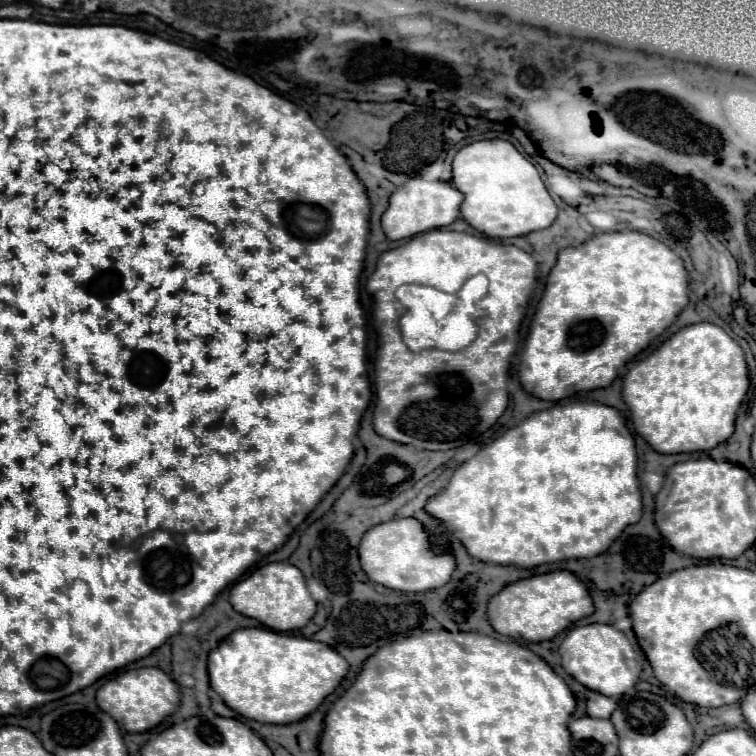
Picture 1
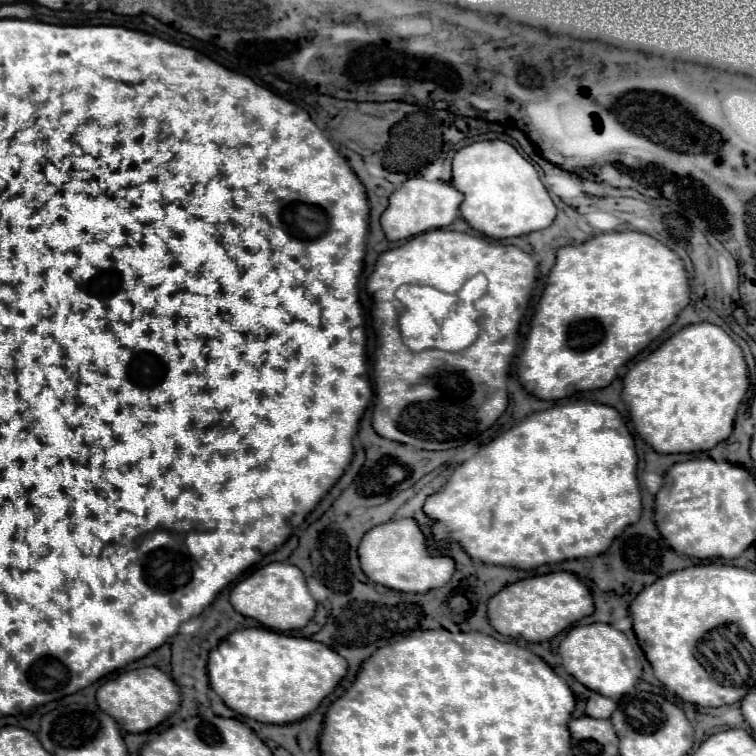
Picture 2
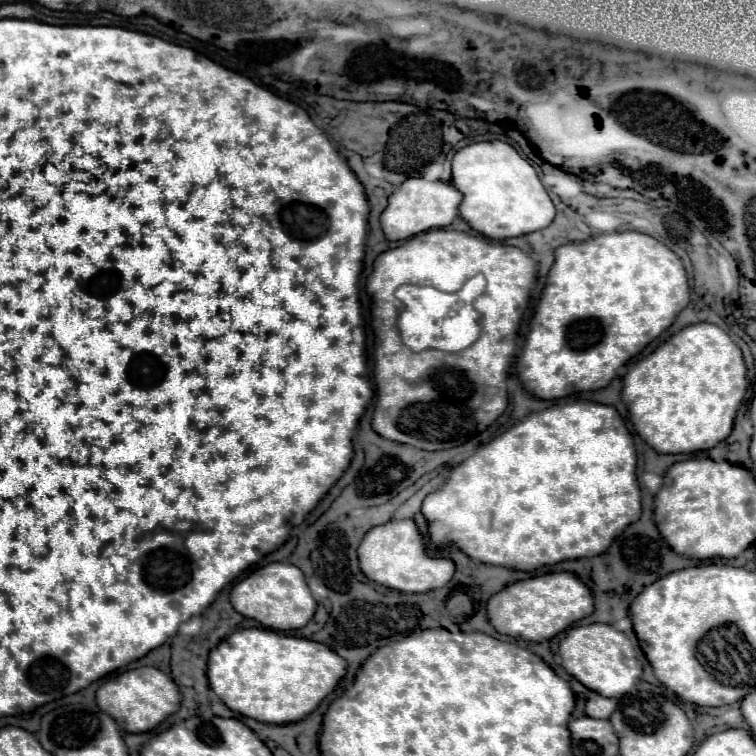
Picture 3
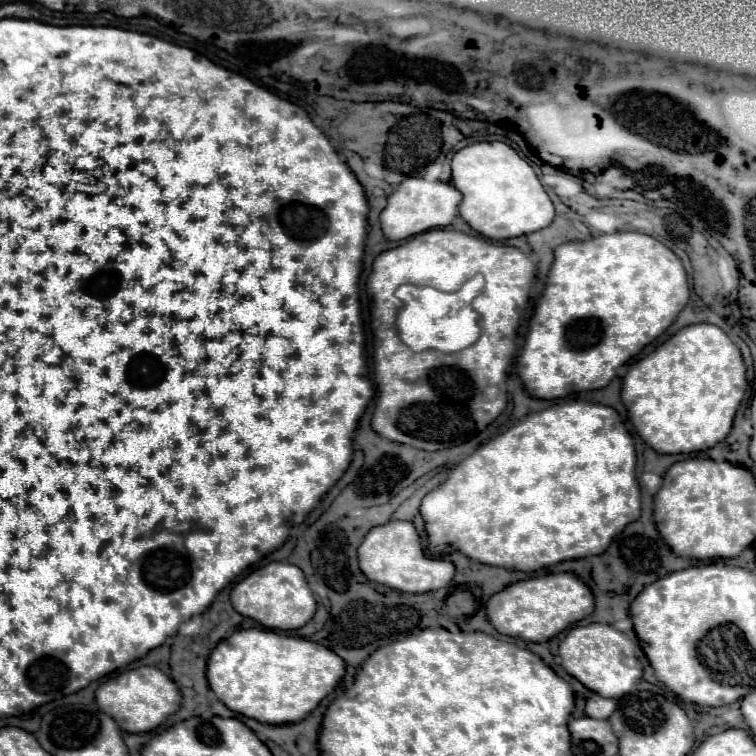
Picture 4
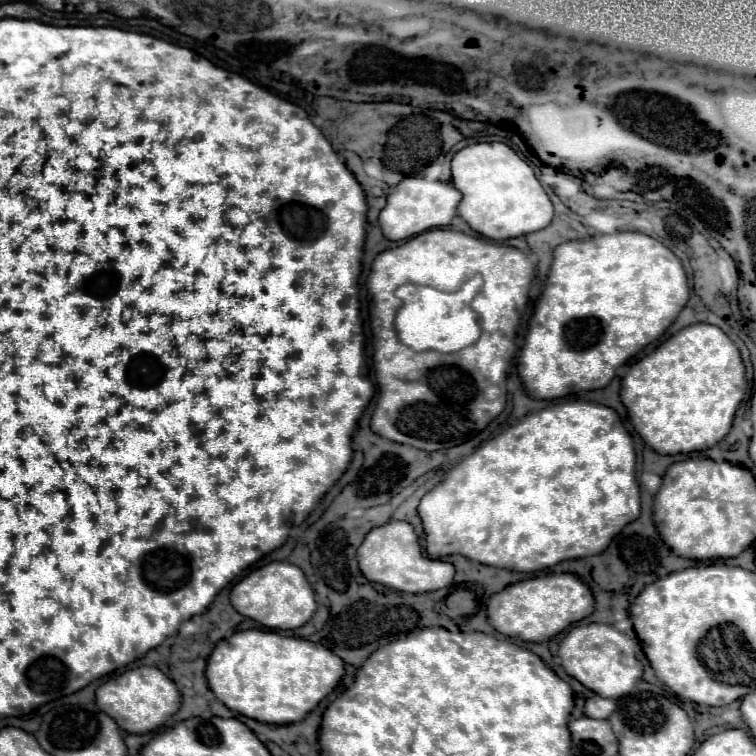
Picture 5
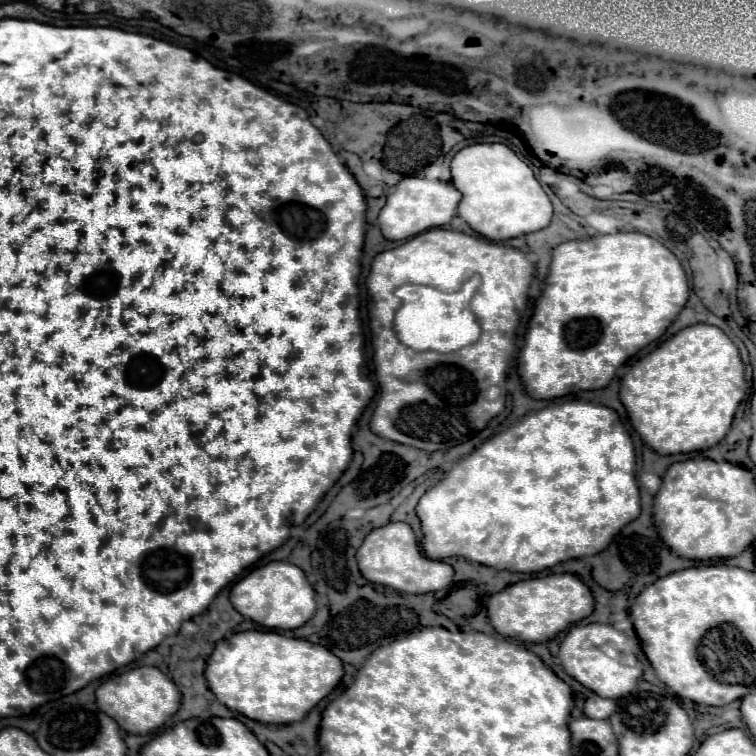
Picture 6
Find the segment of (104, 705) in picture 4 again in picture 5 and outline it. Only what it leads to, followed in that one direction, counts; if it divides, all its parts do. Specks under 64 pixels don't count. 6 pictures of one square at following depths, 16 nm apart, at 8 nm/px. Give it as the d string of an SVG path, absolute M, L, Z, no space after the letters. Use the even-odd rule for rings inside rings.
M140 666L126 670L96 690L96 704L102 712L108 712L116 724L130 734L146 734L158 728L168 716L180 708L180 690L176 684L154 666Z

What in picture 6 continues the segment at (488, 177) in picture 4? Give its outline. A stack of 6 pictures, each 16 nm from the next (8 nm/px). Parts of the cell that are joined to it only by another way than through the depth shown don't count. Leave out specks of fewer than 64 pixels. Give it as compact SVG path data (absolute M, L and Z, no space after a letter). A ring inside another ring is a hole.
M472 144L452 158L452 184L462 192L458 214L488 240L508 240L538 232L552 220L552 202L532 168L506 144Z

